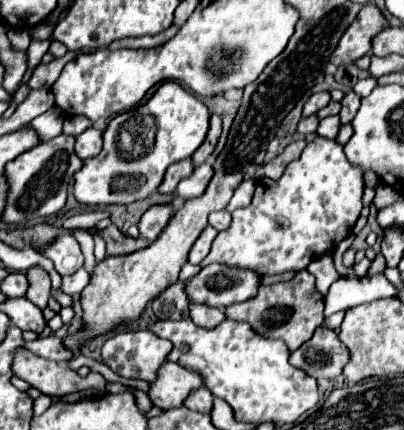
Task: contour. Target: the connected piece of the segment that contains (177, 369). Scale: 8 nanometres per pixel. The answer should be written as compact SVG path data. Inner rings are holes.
M166 362L160 366L160 372L156 374L156 380L150 382L148 398L154 406L168 410L182 406L184 398L190 394L192 388L200 388L202 378L196 376L196 372L188 372L186 368Z

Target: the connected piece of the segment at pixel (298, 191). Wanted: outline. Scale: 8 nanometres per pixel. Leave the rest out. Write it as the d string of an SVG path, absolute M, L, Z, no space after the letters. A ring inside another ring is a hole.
M314 136L306 140L302 156L290 162L278 182L270 178L256 180L256 192L250 206L232 212L230 228L218 232L210 254L200 262L208 266L220 262L226 266L250 268L260 274L280 274L304 270L314 258L336 246L352 232L364 194L364 172L348 164L342 144Z

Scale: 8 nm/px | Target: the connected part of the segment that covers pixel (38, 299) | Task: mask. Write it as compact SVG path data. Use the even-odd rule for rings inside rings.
M34 266L26 272L26 276L28 276L26 298L32 300L40 310L44 310L48 306L48 298L50 298L50 290L52 290L48 272L42 270L40 266Z

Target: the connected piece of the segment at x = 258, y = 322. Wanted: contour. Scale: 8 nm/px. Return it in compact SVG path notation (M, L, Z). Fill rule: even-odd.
M304 270L298 272L292 280L272 284L272 286L260 286L256 298L232 304L226 308L226 318L248 322L254 332L266 336L266 338L280 338L288 344L290 352L298 350L304 342L308 342L316 328L324 320L324 298L314 286L314 276Z

